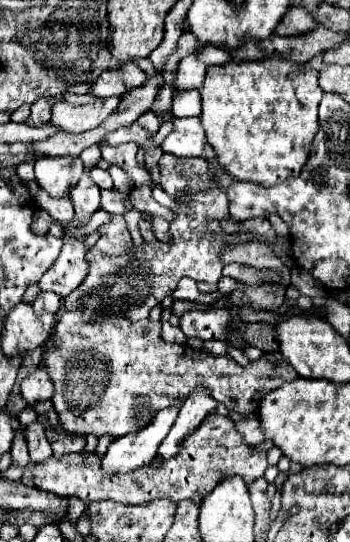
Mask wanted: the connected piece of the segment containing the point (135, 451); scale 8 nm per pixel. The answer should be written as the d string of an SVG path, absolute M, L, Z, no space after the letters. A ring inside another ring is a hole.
M176 400L172 406L158 410L142 430L114 440L108 452L104 454L102 470L104 472L130 472L150 462L156 456L158 446L170 432L170 426L174 426L180 408L182 408L182 402Z

